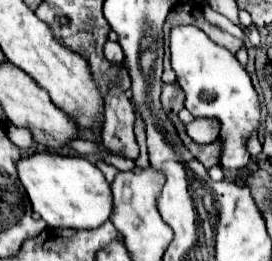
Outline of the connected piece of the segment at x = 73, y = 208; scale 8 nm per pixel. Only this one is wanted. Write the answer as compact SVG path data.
M36 152L36 154L20 158L16 168L18 168L20 182L22 182L26 194L32 202L34 212L38 212L50 228L92 230L92 228L98 228L100 224L104 224L108 220L108 216L112 212L110 186L108 186L104 174L96 168L96 164L92 164L84 156L60 156L60 154L54 154L54 152Z

